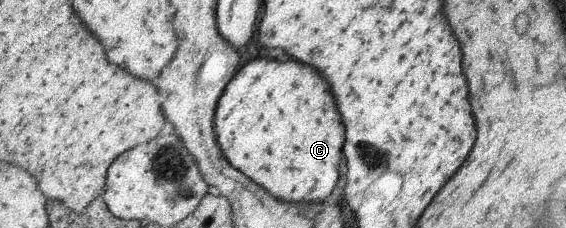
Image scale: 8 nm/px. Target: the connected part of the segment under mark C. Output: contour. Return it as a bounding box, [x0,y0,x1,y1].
[217,57,344,201]

